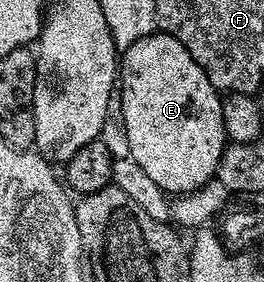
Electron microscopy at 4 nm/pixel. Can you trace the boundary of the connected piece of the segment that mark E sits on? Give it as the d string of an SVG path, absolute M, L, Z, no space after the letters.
M154 32L135 40L135 44L124 47L119 58L119 93L123 124L127 128L129 157L159 184L166 195L180 196L200 190L208 182L214 181L221 153L226 148L227 139L223 128L221 108L222 95L208 79L207 72L191 60L191 52L175 40L175 36L164 32Z

